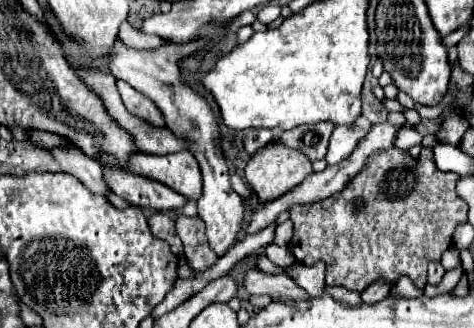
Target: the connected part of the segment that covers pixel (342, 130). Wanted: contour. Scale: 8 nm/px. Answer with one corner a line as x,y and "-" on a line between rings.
353,123
351,127
337,127
331,135
331,143
325,155
327,163
335,165
347,159
351,151
359,145
359,139
363,139
363,135
367,135
367,129
361,129
357,123

